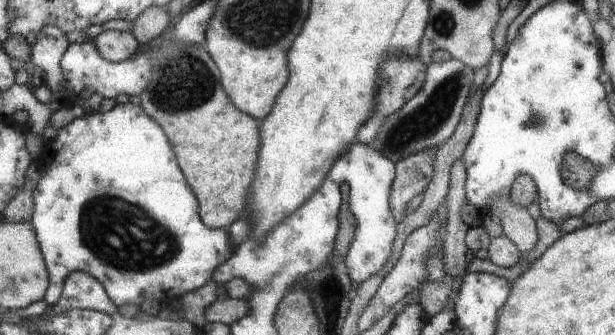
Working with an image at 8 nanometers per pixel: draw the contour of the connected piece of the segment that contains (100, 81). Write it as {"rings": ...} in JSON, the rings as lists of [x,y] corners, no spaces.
{"rings":[[[93,40],[88,42],[72,43],[69,50],[61,60],[61,75],[63,76],[62,95],[69,105],[83,106],[87,98],[97,93],[103,98],[117,98],[121,94],[129,96],[141,96],[143,90],[147,89],[147,84],[151,82],[151,72],[153,72],[153,62],[142,52],[126,62],[111,62],[107,60]]]}

